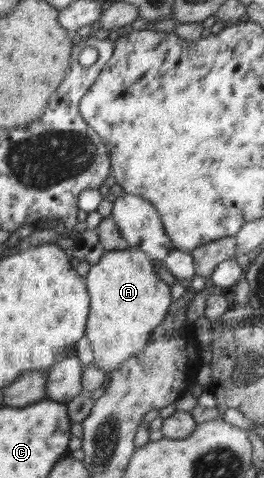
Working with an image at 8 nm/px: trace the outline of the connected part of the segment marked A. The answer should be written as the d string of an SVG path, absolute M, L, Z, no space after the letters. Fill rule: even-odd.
M138 248L112 250L106 252L98 263L91 266L88 276L84 279L90 301L85 334L90 339L93 351L92 363L108 373L118 369L127 359L148 345L152 330L162 323L169 305L174 300L170 295L171 287L154 272L151 260L148 254Z

